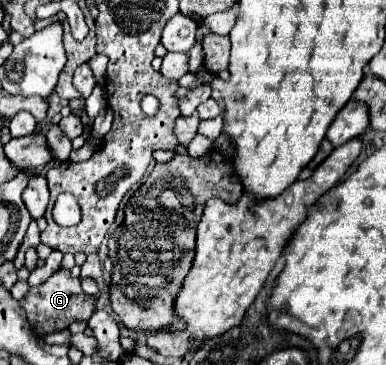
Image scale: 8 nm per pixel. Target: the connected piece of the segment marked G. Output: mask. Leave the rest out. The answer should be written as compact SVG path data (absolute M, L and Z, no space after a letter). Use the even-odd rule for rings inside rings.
M57 270L51 274L51 278L35 288L29 288L27 296L19 300L23 310L27 312L27 320L35 334L49 334L55 330L65 330L73 320L89 320L95 312L95 300L91 296L85 296L81 290L79 278L71 278L67 270Z

